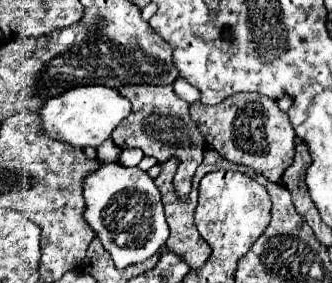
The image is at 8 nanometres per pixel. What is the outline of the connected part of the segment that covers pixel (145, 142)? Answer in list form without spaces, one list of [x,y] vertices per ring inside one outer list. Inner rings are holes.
[[[138,84],[126,86],[120,90],[124,98],[130,100],[132,110],[118,124],[112,132],[112,140],[118,148],[140,148],[146,156],[156,156],[158,162],[166,162],[170,156],[180,158],[180,166],[174,176],[174,190],[178,200],[186,200],[192,186],[192,176],[196,168],[202,164],[202,152],[206,148],[204,138],[198,132],[198,126],[192,124],[188,116],[188,102],[178,98],[172,86],[152,86],[152,84]],[[156,148],[156,154],[154,154]]]

